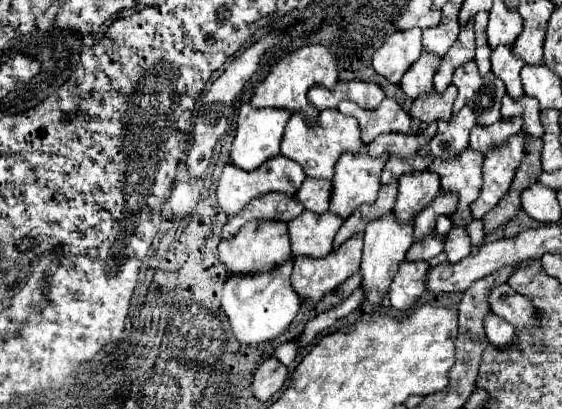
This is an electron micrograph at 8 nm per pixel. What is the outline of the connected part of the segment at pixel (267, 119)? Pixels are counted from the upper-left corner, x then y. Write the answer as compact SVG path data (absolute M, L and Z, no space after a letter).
M244 103L240 107L238 129L236 129L236 137L230 151L232 163L244 171L254 171L270 157L276 157L280 153L280 139L290 115L292 113L284 113L282 109L256 109L250 103Z

